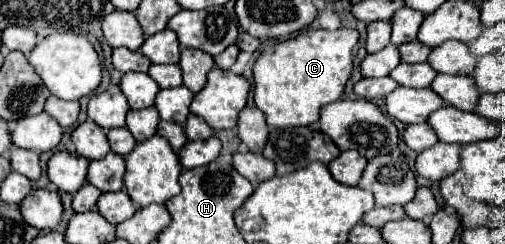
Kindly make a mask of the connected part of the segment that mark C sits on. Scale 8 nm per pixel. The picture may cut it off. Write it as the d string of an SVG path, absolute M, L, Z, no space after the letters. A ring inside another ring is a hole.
M302 30L298 36L282 40L272 52L262 52L254 64L254 104L266 114L272 128L312 126L318 122L322 106L340 100L352 72L352 48L358 32L338 30Z

